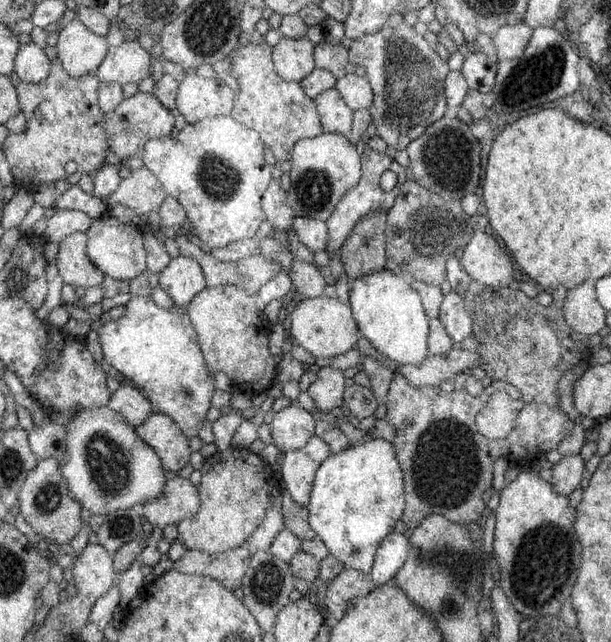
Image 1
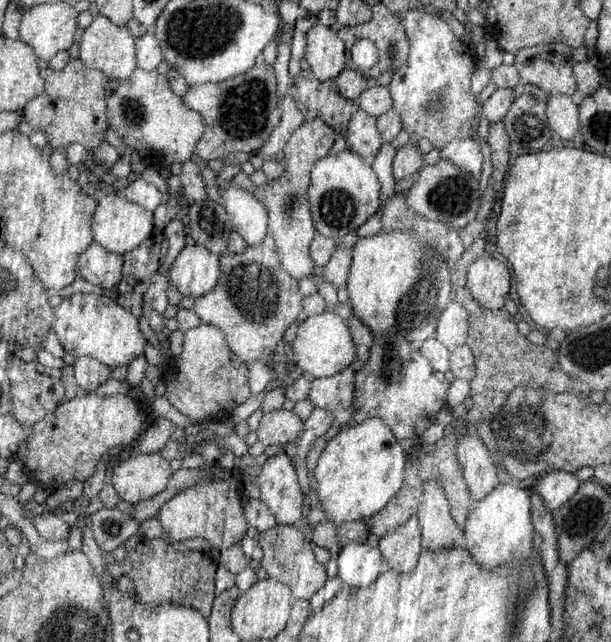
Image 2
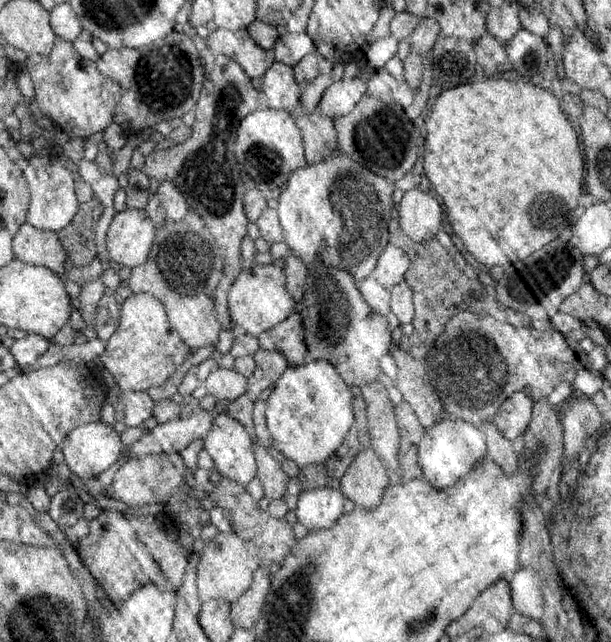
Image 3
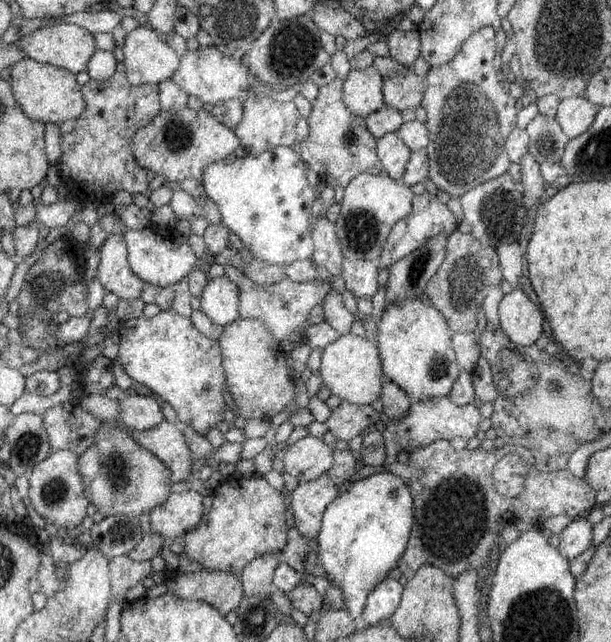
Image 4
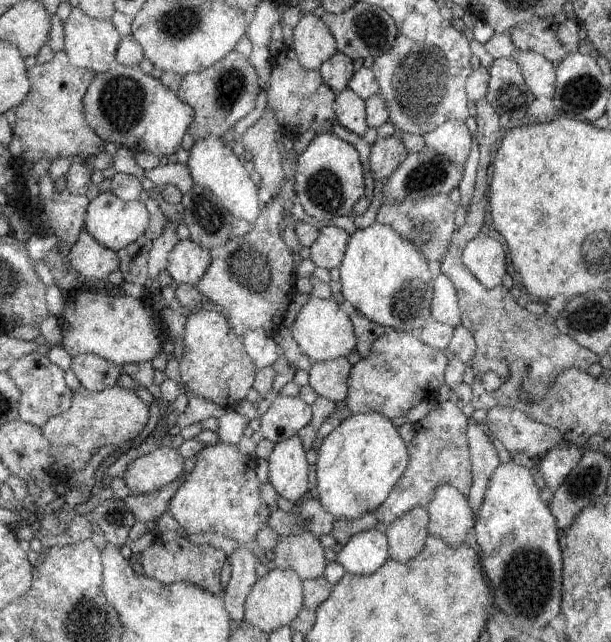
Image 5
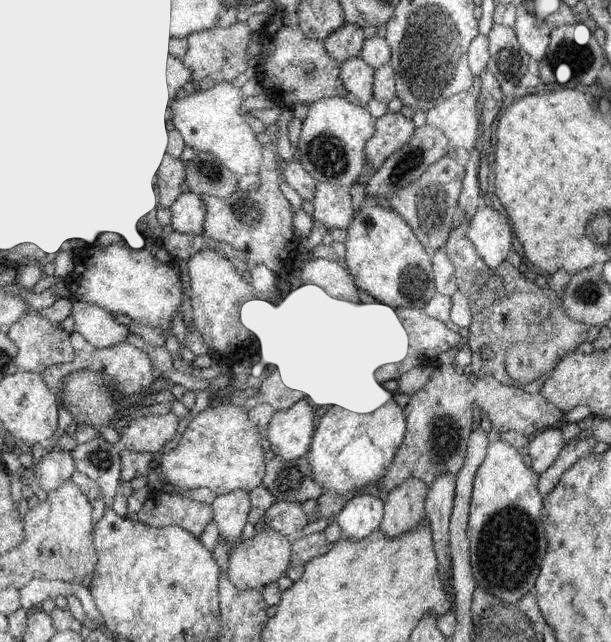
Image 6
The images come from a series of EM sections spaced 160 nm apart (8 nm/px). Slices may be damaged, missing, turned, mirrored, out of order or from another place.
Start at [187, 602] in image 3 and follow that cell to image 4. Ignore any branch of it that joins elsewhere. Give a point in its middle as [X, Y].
[258, 577]

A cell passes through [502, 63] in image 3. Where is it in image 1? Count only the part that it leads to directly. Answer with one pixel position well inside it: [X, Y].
[511, 41]

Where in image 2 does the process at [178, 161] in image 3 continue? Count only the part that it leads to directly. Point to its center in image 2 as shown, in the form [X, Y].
[290, 223]

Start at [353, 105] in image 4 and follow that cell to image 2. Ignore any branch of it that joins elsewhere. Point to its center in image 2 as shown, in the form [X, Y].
[329, 56]

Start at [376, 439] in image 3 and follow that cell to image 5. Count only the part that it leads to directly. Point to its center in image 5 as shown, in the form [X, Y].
[450, 517]

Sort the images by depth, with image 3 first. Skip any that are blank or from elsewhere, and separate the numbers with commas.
3, 2, 5, 6, 4, 1

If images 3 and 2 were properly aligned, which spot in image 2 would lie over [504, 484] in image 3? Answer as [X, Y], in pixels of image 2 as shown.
[544, 548]

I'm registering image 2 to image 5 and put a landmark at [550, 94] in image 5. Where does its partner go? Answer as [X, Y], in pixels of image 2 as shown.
[566, 126]

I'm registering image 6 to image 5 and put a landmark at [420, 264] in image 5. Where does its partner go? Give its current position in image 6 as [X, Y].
[425, 235]

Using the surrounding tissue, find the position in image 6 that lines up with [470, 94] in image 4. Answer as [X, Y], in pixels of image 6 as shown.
[430, 13]

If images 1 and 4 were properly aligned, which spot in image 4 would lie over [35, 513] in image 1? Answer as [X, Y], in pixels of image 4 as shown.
[39, 510]

